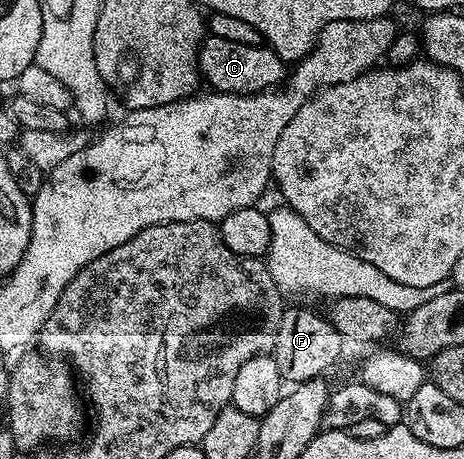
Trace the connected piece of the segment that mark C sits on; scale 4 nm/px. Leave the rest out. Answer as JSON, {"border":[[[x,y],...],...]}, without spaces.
{"border":[[[209,35],[197,52],[197,72],[206,86],[218,93],[266,93],[286,80],[287,65],[275,50],[264,44],[234,43]]]}

